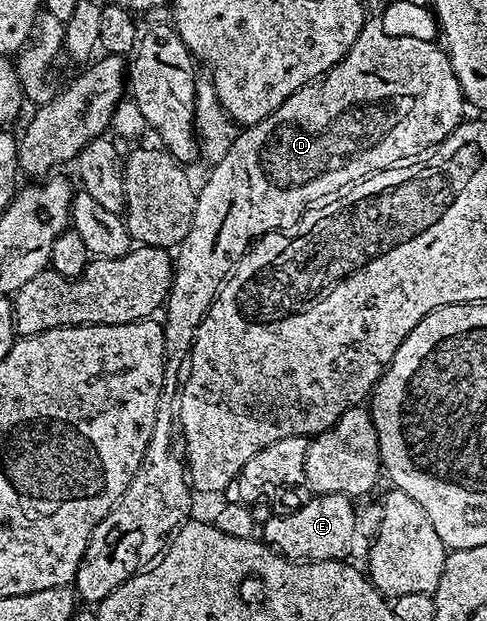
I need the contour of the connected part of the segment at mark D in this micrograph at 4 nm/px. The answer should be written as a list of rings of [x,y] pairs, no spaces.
[[[369,16],[355,44],[339,66],[334,66],[324,78],[299,88],[287,100],[283,100],[283,104],[279,104],[271,116],[259,124],[242,129],[234,137],[231,148],[210,169],[213,171],[209,179],[202,186],[200,183],[191,228],[175,250],[173,282],[163,307],[166,375],[157,405],[155,428],[151,432],[147,452],[143,452],[139,472],[135,472],[131,484],[127,484],[127,492],[123,492],[111,512],[107,512],[107,516],[97,525],[83,552],[83,560],[72,580],[75,593],[82,603],[99,604],[107,595],[115,592],[121,582],[138,573],[143,564],[162,557],[175,531],[190,517],[191,483],[187,477],[187,463],[179,449],[179,423],[175,405],[179,394],[179,378],[173,374],[180,375],[188,363],[199,324],[205,319],[226,278],[232,274],[233,267],[256,239],[275,230],[288,230],[304,216],[306,210],[316,207],[322,200],[342,193],[370,174],[420,159],[426,152],[440,146],[441,141],[456,126],[461,125],[466,117],[465,110],[465,96],[451,68],[449,55],[438,43],[436,46],[428,42],[425,36],[387,36],[381,27],[380,17]]]

